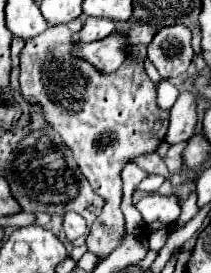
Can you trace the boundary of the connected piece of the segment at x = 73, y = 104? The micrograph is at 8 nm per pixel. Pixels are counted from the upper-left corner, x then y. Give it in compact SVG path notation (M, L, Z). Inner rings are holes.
M67 25L47 27L41 35L25 41L25 47L21 51L19 83L21 83L21 93L25 95L25 99L41 107L45 121L53 125L55 131L59 131L65 145L73 151L77 165L83 171L83 175L89 179L91 187L105 199L105 207L95 219L95 223L91 225L85 243L91 253L99 257L107 257L121 243L125 235L125 221L123 221L123 213L120 210L123 197L121 169L129 159L145 155L145 153L153 153L161 145L167 133L167 125L169 125L169 111L161 111L157 107L157 101L155 101L157 89L143 69L143 59L147 57L145 45L137 45L133 49L133 59L125 59L121 69L117 69L117 73L103 75L93 65L77 57L71 57L69 51L71 51L73 41L75 37L67 29Z

